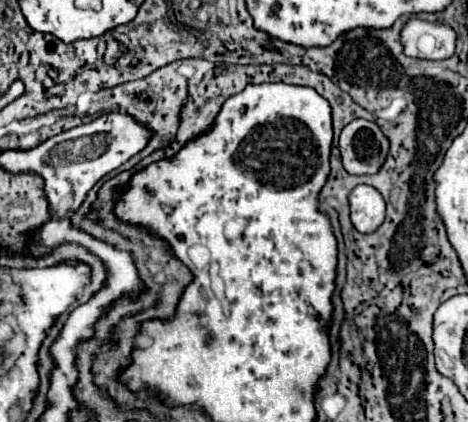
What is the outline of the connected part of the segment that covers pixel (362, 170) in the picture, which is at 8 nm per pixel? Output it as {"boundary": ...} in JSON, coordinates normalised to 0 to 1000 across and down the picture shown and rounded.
{"boundary":[[[756,282],[731,306],[722,353],[744,410],[795,415],[812,405],[829,367],[829,329],[803,291]]]}

